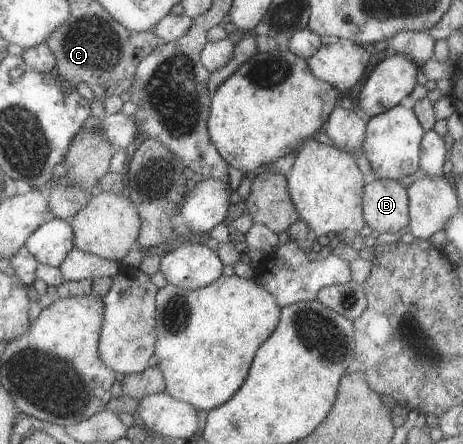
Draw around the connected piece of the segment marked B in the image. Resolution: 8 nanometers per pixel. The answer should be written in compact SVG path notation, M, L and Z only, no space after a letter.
M366 180L361 197L362 215L374 235L406 227L408 206L407 189L397 180Z

